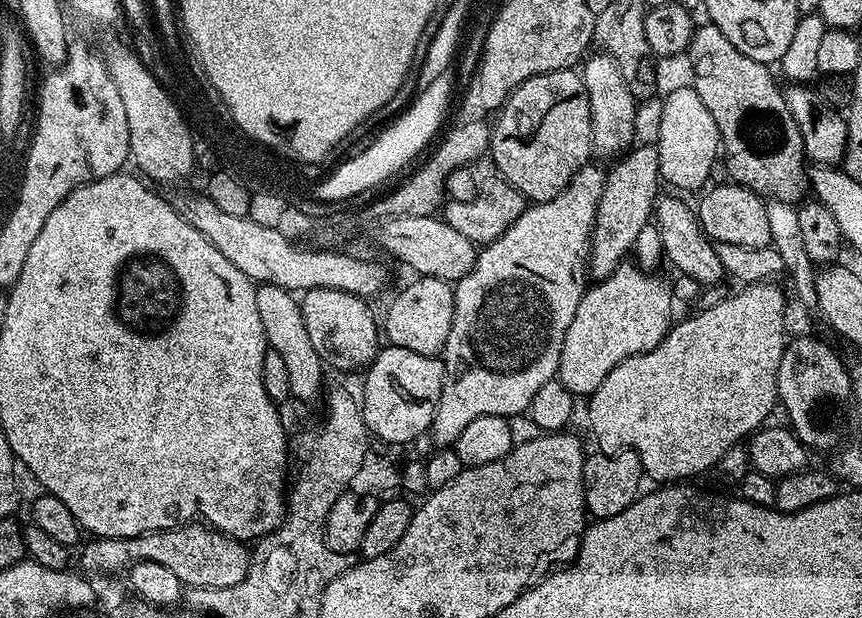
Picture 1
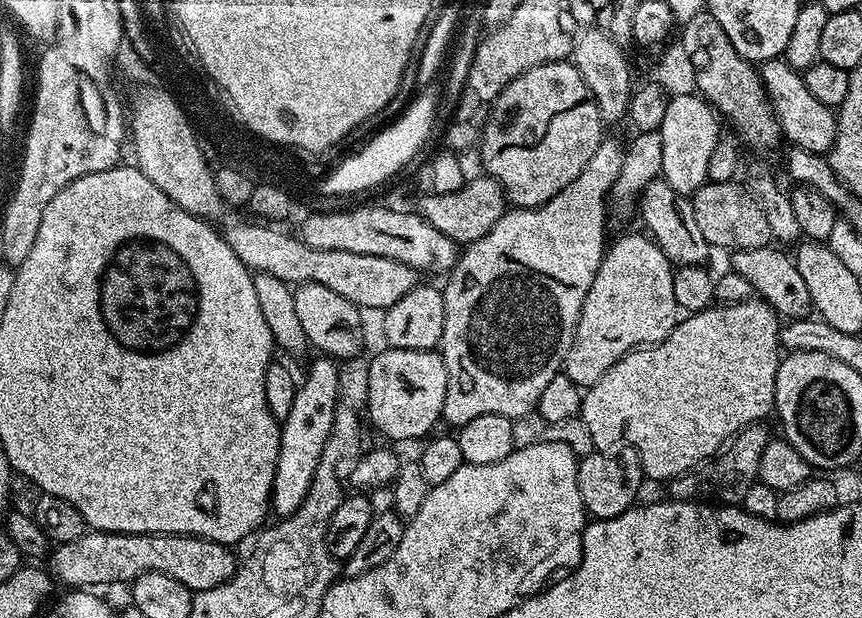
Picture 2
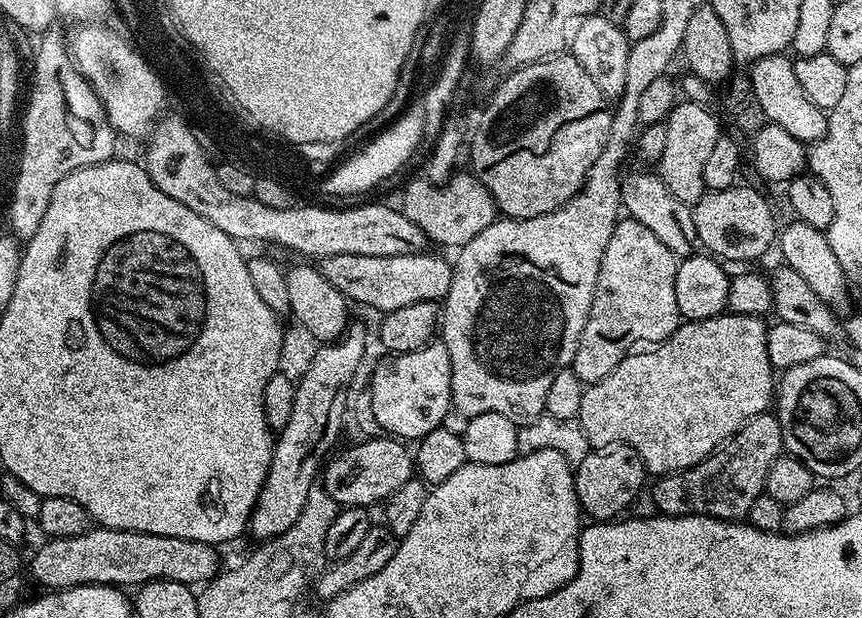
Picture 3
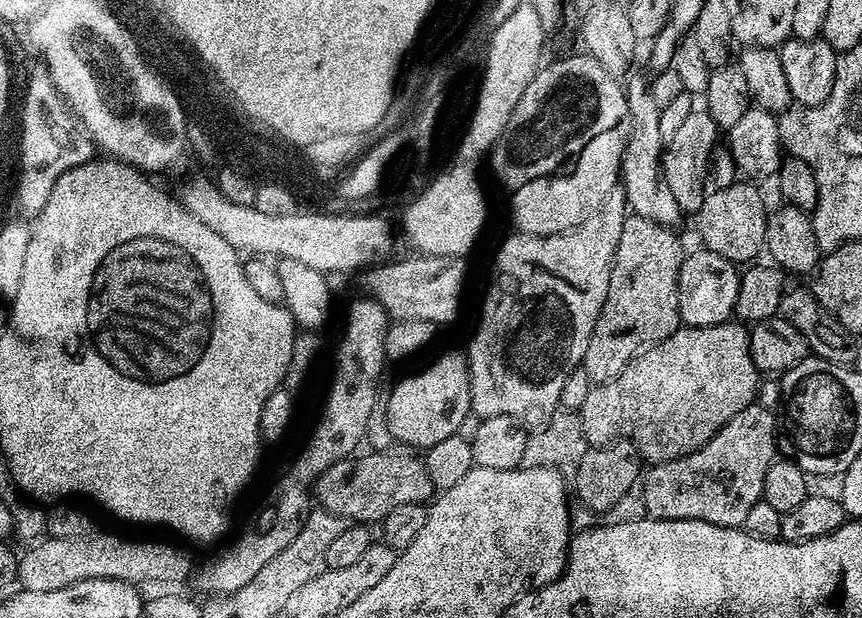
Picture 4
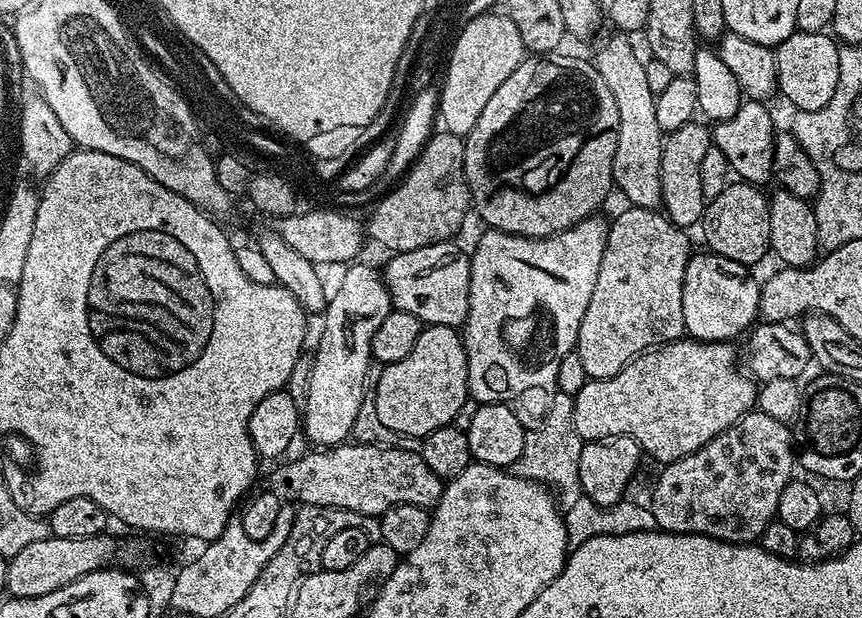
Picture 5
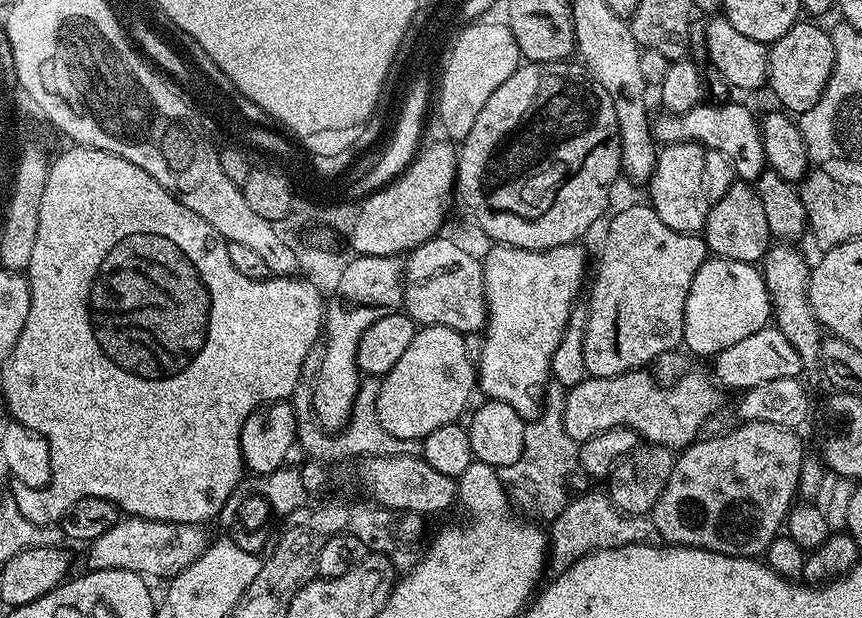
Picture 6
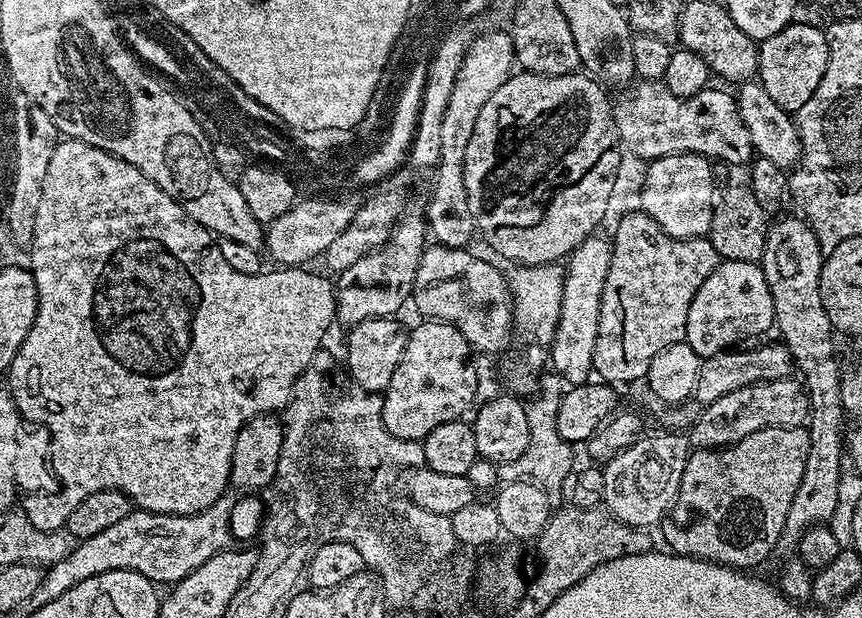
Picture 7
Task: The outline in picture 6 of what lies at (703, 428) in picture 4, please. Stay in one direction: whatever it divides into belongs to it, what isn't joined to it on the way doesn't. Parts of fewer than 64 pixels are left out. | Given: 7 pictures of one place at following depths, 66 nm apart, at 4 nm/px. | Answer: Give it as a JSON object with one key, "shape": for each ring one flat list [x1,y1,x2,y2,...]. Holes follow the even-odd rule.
{"shape":[[633,370,624,372,621,376,593,376,584,379,578,386,567,389,564,414,566,432,576,441,583,442,611,428,629,428,636,432,641,441,671,450,683,450,689,444,696,443,703,433,700,431,703,430,704,423,719,410,720,395,721,389,710,382,709,373,707,376,704,372,686,373,673,388,663,388,648,370]]}

